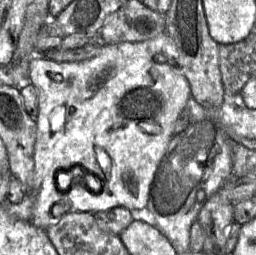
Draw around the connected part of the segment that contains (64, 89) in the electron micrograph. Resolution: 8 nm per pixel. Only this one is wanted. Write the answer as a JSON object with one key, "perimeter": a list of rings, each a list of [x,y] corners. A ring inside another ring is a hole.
{"perimeter":[[[166,32],[142,41],[105,44],[96,56],[79,62],[56,62],[43,54],[35,53],[32,55],[29,60],[29,80],[37,89],[39,97],[39,114],[36,117],[37,136],[34,150],[33,207],[29,220],[34,226],[46,231],[49,226],[56,224],[62,216],[69,212],[79,211],[94,214],[115,207],[129,209],[135,218],[144,215],[154,176],[173,137],[175,125],[191,97],[189,82],[178,67],[177,55],[177,47]]]}

